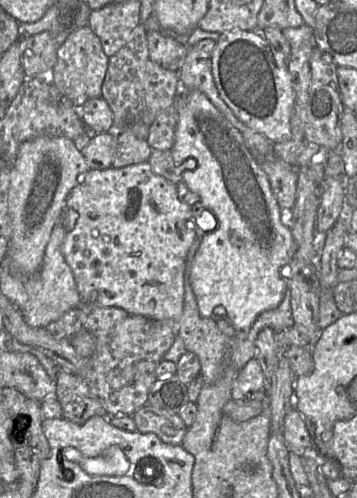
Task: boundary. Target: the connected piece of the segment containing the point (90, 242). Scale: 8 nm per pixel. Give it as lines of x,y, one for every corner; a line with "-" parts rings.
148,161
122,168
90,169
71,190
63,211
63,222
66,235
62,245
62,253
73,272
81,303
92,303
103,307
117,307
130,314
156,320
177,322
180,319
183,313
185,298
185,277
190,275
191,268
191,265
188,266
187,256
194,242
200,239
200,237
194,226
192,207
179,200
176,184
156,174

